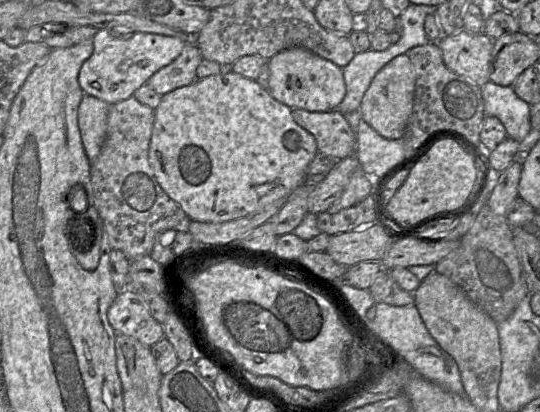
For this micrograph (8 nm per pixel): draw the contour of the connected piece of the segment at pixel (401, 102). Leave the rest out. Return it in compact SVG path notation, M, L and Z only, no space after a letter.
M404 53L390 60L373 78L361 101L361 118L382 137L401 139L412 113L414 94L415 71Z

